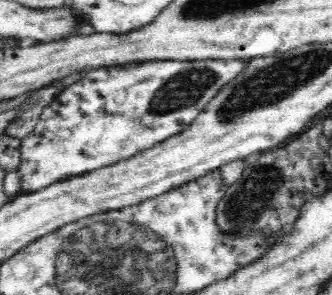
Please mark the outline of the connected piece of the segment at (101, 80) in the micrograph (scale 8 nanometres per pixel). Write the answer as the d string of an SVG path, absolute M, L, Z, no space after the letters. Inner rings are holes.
M243 60L149 61L137 67L116 69L100 67L83 72L82 79L67 86L40 115L37 126L20 144L18 194L37 191L49 184L68 180L87 172L113 165L164 142L188 129L218 90L246 68Z

